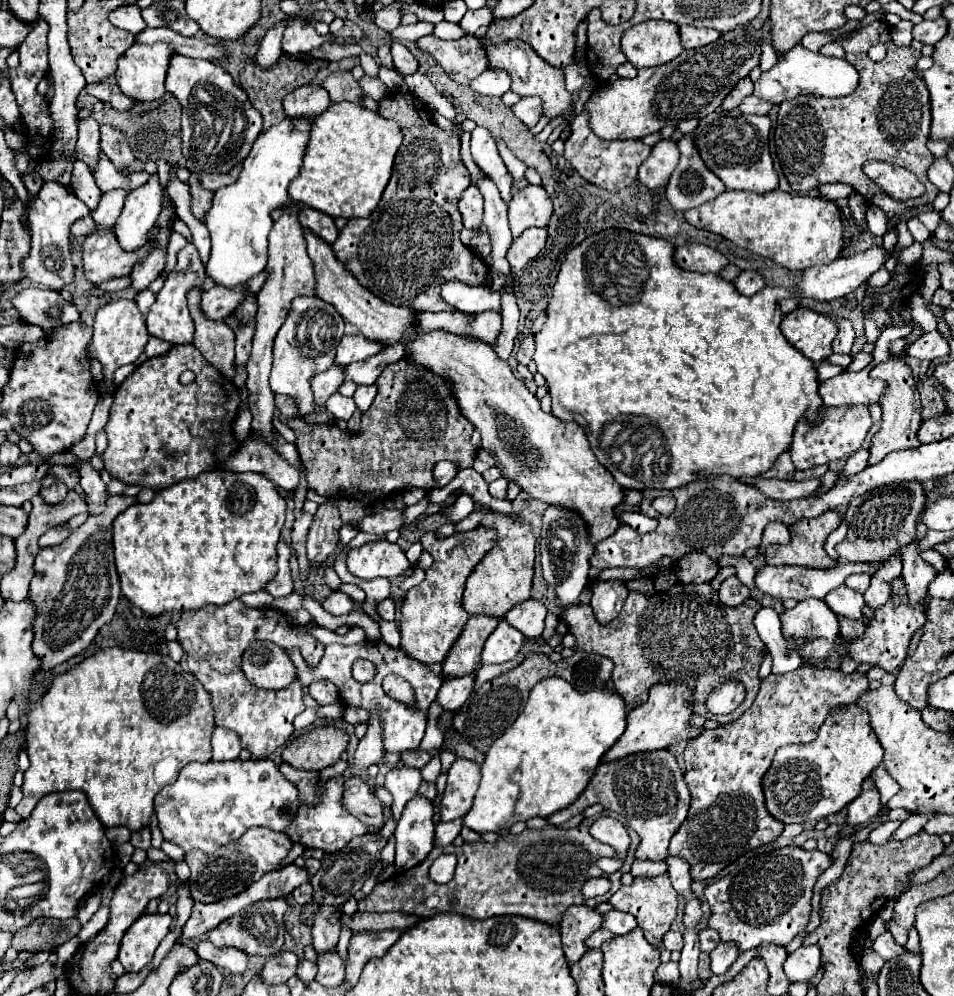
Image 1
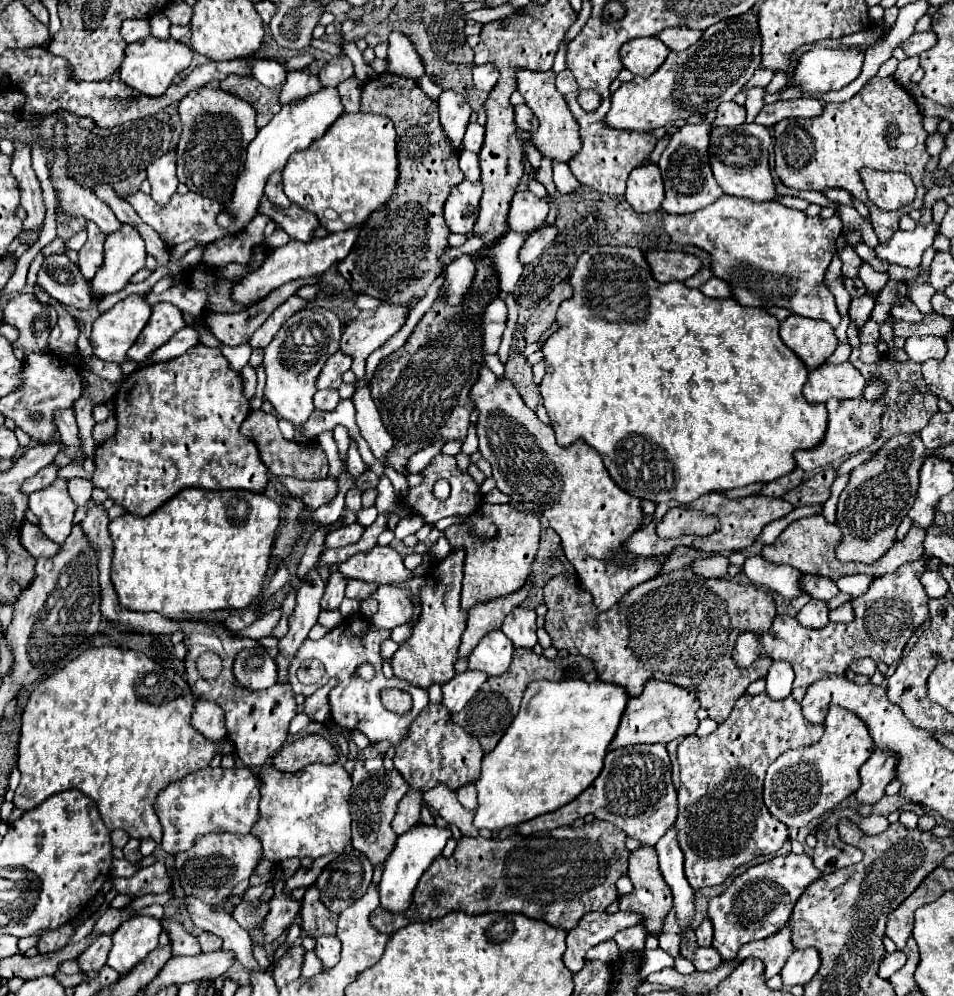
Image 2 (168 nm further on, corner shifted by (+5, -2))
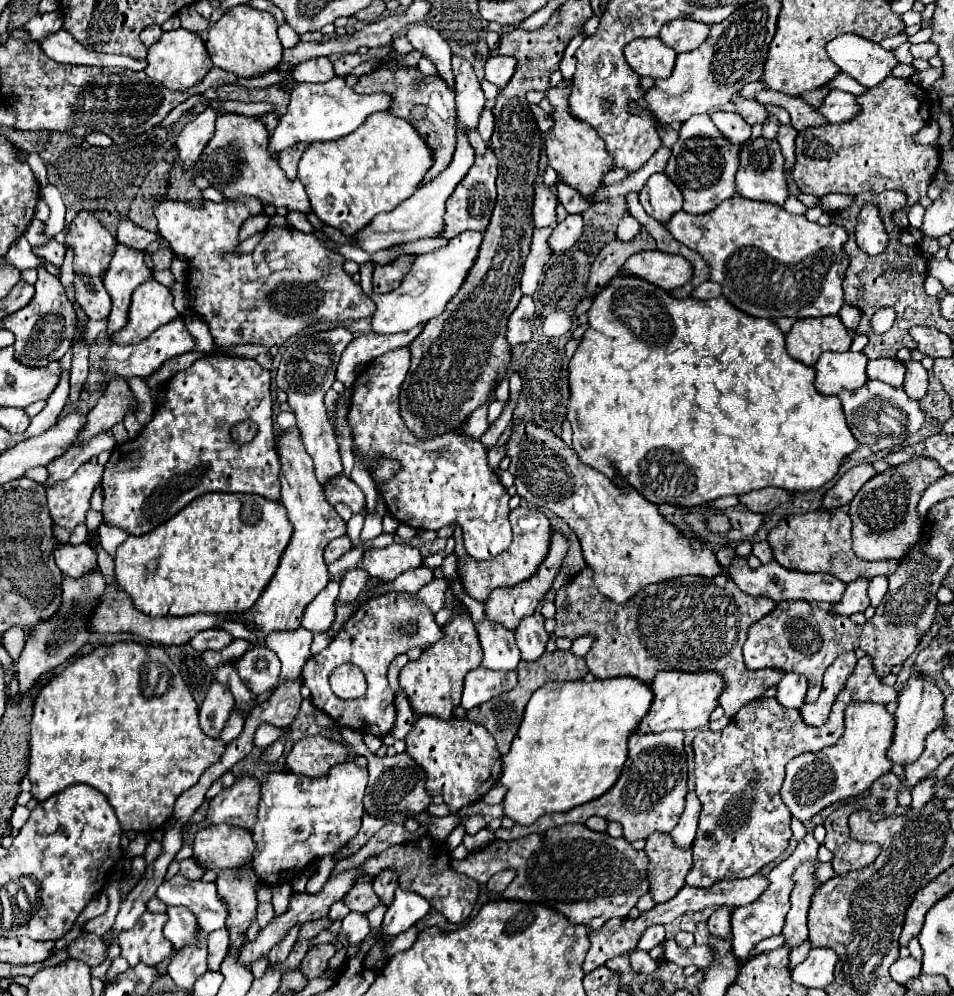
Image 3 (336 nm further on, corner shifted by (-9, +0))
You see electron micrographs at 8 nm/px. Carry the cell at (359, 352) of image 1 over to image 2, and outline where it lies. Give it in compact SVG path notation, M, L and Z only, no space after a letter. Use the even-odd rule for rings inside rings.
M382 302L376 310L362 310L344 330L342 340L340 340L340 350L344 354L352 356L352 372L356 374L356 382L366 380L366 358L370 352L380 348L390 336L394 336L406 322L410 314L410 304L392 304L392 302Z

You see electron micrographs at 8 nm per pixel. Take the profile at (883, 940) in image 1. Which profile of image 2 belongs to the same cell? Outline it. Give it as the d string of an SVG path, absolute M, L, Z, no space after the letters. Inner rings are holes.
M896 950L892 954L886 954L886 958L880 964L880 972L878 972L880 978L888 980L896 970L900 970L904 966L904 962L906 962L906 954L900 952L900 950Z

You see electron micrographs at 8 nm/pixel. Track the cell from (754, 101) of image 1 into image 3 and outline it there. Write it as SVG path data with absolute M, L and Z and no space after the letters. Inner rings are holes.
M830 90L830 94L822 100L816 112L828 122L844 122L844 120L850 120L858 112L858 102L848 92Z

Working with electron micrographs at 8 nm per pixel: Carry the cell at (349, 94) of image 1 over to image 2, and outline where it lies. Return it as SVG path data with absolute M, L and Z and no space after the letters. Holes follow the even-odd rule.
M344 56L332 58L318 72L318 78L320 78L322 86L338 86L342 80L352 78L352 76L354 76L354 64L352 64L350 58L344 58Z

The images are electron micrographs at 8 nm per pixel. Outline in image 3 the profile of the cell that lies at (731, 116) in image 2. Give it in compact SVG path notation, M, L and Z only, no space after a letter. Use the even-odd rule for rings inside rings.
M712 112L710 118L732 144L742 146L750 138L750 124L738 112Z

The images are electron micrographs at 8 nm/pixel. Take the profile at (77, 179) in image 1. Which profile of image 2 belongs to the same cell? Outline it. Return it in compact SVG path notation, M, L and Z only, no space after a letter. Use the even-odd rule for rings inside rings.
M90 220L87 221L86 230L88 240L78 252L78 266L80 266L82 276L92 280L94 274L98 272L98 268L102 266L102 260L104 260L104 240L106 240L106 236Z

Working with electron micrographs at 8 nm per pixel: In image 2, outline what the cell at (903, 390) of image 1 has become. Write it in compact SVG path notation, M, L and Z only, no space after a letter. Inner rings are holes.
M896 434L870 462L852 470L852 476L838 500L836 524L842 528L842 542L836 548L840 562L872 564L896 542L896 528L910 512L918 492L918 470L924 462L926 448L918 434Z

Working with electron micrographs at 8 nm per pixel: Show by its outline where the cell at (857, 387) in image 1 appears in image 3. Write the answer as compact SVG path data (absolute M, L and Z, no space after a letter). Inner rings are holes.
M864 352L824 354L816 362L814 386L820 394L840 394L842 390L856 390L868 382L868 356Z

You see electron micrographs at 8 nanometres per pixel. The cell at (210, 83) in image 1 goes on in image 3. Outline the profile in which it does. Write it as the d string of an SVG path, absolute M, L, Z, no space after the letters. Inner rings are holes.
M226 112L216 118L216 130L212 140L206 144L200 156L200 176L204 176L210 186L224 194L228 200L236 200L240 196L255 196L263 205L284 207L298 212L312 212L310 200L304 192L304 186L294 180L284 180L284 172L268 156L268 130L258 116L244 116L236 112Z

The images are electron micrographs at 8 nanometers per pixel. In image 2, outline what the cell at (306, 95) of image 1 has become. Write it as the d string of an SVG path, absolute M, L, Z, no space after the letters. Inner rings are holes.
M304 70L288 72L288 80L280 92L280 104L294 102L296 98L306 98L306 96L318 92L320 86L322 84L318 82L318 76L314 76L314 74L308 74Z

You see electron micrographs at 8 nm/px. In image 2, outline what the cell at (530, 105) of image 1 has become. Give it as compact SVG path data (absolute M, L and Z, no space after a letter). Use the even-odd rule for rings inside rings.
M520 104L514 108L516 110L516 126L524 132L530 132L530 120L532 120L532 110L526 104Z

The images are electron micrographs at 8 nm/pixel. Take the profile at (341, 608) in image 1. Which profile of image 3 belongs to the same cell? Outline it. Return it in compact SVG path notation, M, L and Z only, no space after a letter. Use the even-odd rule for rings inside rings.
M354 568L354 570L348 570L342 580L340 580L340 594L336 598L336 604L348 604L352 606L358 598L358 594L364 590L364 586L368 584L370 576L368 572L360 570L360 568Z

